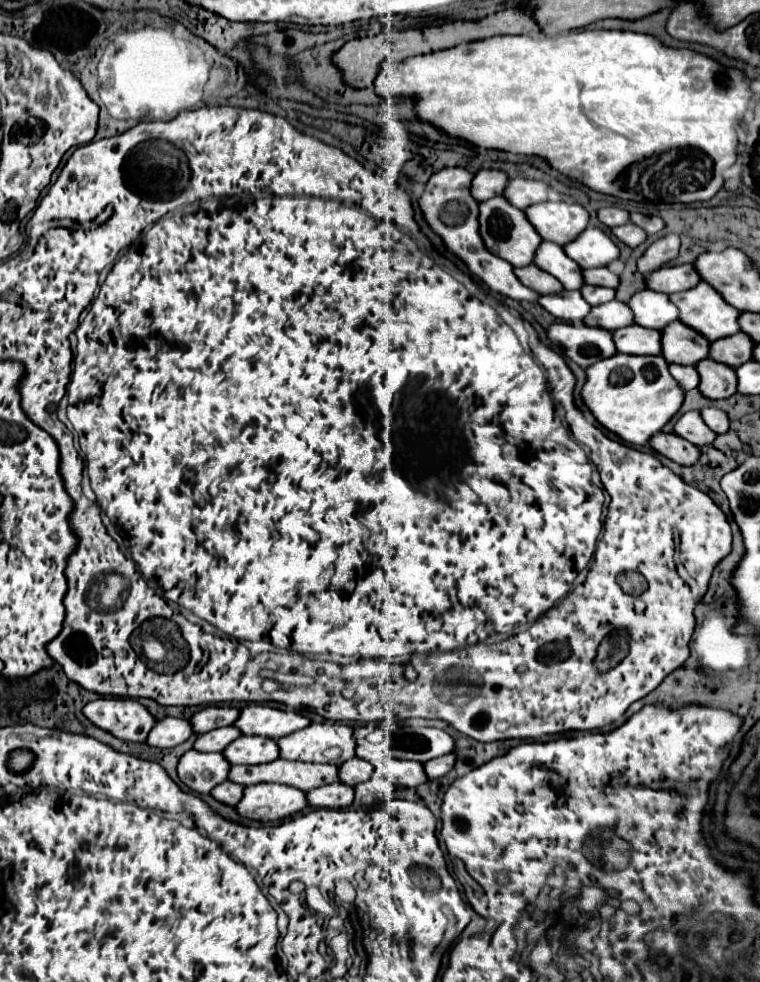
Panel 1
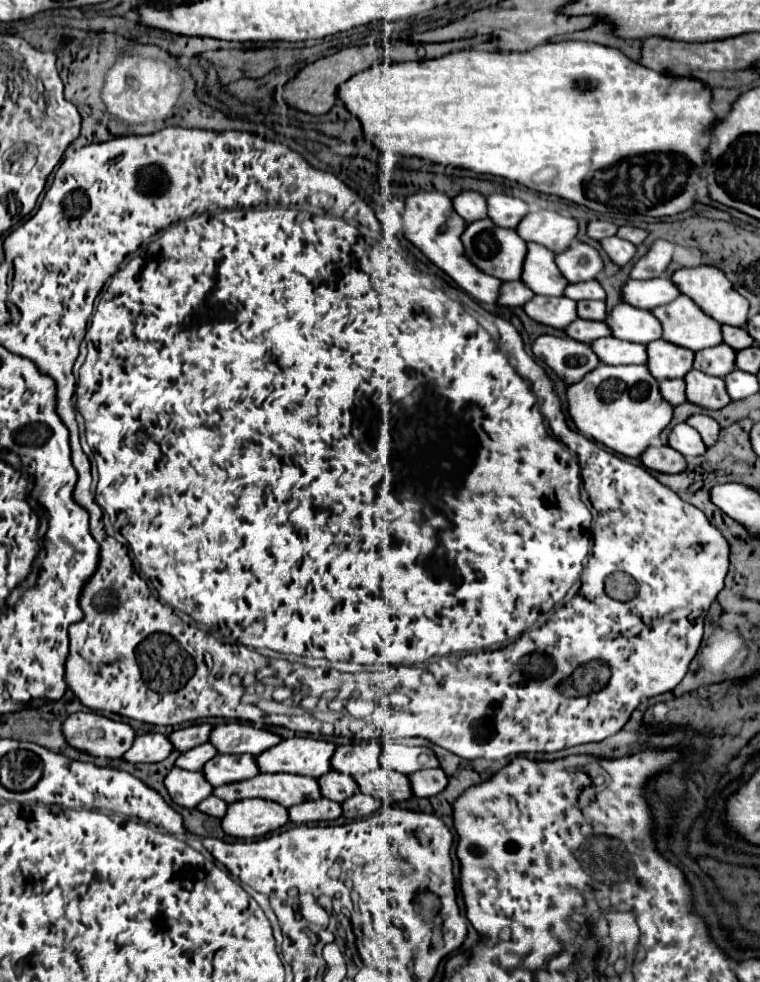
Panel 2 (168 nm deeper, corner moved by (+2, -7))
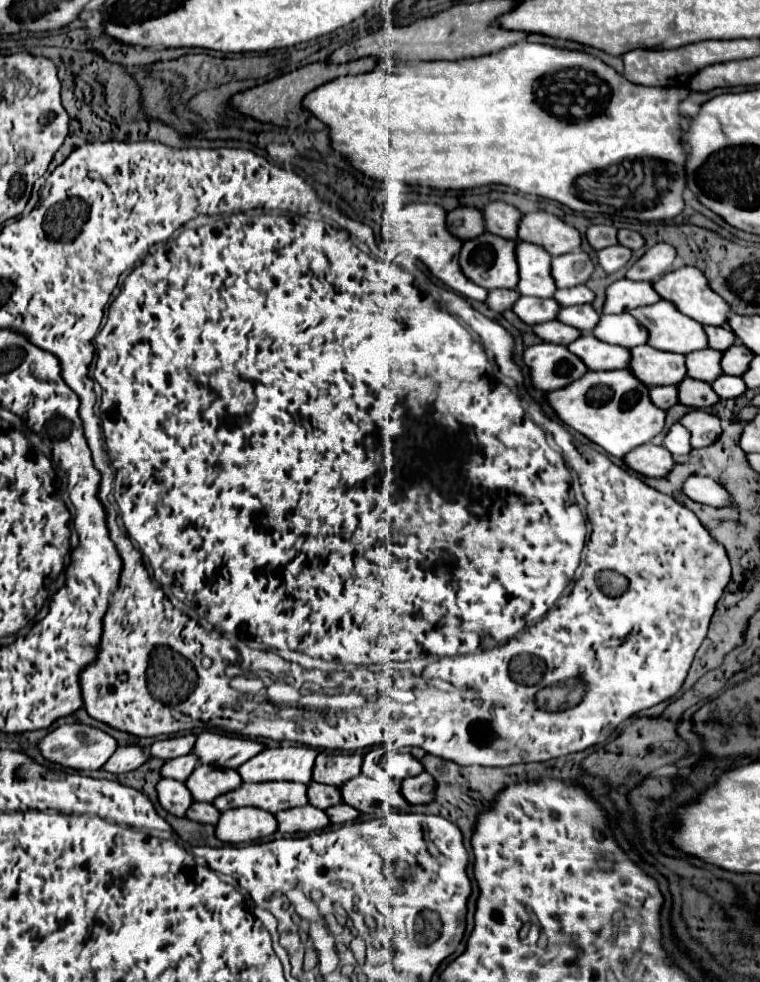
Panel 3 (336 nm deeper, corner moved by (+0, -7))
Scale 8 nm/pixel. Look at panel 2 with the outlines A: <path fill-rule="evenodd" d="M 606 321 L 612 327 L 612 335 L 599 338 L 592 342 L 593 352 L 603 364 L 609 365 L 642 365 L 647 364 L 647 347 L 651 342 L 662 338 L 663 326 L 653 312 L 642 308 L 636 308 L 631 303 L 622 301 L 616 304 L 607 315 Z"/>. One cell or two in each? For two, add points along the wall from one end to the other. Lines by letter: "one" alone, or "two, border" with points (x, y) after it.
A: two, border (612, 335), (628, 341), (646, 344)

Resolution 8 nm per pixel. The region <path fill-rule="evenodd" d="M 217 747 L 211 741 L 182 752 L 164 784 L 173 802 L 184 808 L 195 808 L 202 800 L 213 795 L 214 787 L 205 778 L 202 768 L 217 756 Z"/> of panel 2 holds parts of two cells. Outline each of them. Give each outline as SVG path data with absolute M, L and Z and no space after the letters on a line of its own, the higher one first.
M211 741L200 744L187 752L182 752L175 761L175 765L184 770L191 770L192 772L202 771L203 766L208 760L217 756L217 747L213 746Z
M174 765L164 781L173 802L184 808L195 808L202 800L213 795L214 787L203 771L192 772Z

